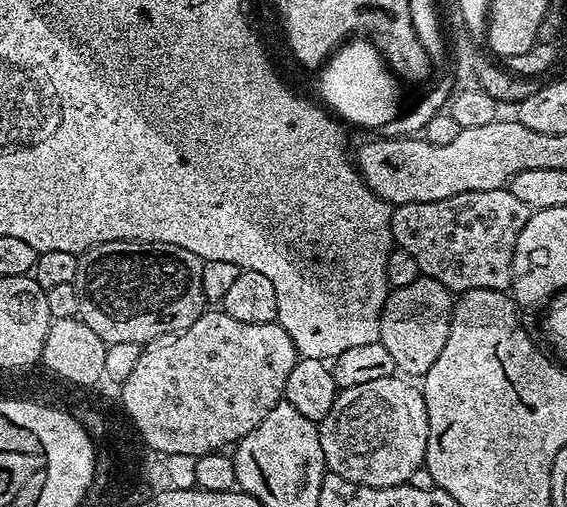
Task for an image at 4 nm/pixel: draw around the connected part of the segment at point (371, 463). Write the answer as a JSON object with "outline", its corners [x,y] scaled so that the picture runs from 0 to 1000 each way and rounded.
{"outline":[[[709,742],[654,750],[649,757],[628,757],[628,765],[612,769],[598,767],[586,797],[586,813],[578,813],[578,821],[571,821],[571,828],[561,834],[561,858],[580,933],[637,959],[677,963],[718,957],[727,931],[746,925],[751,909],[755,813],[748,781],[728,751]]]}

